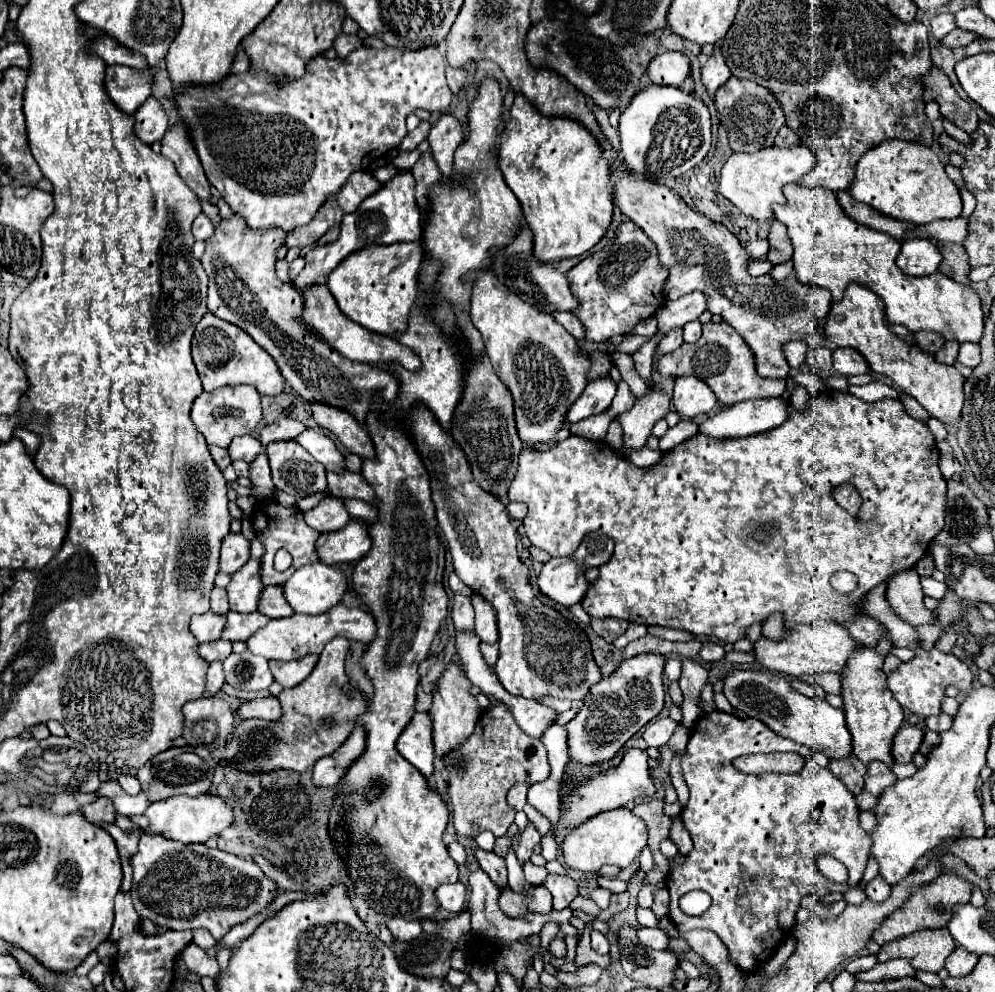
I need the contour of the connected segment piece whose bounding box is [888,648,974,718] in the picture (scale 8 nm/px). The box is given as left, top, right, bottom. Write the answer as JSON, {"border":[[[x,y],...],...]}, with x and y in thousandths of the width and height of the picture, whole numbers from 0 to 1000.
{"border":[[[939,653],[935,657],[933,655],[921,657],[921,663],[917,667],[907,669],[901,677],[896,677],[892,681],[892,694],[898,700],[898,704],[905,708],[907,714],[913,714],[915,718],[931,724],[935,720],[945,718],[945,708],[949,704],[953,690],[959,690],[961,694],[965,694],[965,698],[973,700],[977,694],[977,685],[979,685],[979,681],[977,681],[975,673],[965,663],[961,663],[957,659],[955,661],[947,659]]]}

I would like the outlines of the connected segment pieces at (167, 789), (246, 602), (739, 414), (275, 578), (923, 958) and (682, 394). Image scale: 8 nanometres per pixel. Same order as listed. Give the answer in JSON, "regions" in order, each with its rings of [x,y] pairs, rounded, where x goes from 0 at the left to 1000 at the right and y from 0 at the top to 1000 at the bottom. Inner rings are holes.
{"regions":[[[[185,752],[185,754],[173,754],[171,758],[163,758],[163,760],[155,762],[145,774],[139,776],[137,782],[143,790],[143,796],[149,800],[149,804],[153,808],[157,808],[157,806],[169,806],[179,800],[185,800],[185,802],[207,800],[213,794],[215,772],[217,772],[217,768],[209,754]]],[[[251,565],[241,577],[233,579],[231,589],[227,591],[231,603],[231,615],[241,619],[251,619],[259,615],[259,605],[265,595],[261,581],[261,565]]],[[[786,399],[748,403],[704,427],[704,435],[716,442],[750,442],[782,431],[792,421],[794,405]]],[[[271,506],[257,508],[257,512],[255,512],[255,534],[257,534],[257,540],[263,544],[263,548],[267,550],[267,558],[263,563],[263,579],[265,579],[265,589],[267,591],[271,591],[271,589],[285,589],[289,585],[289,581],[295,579],[295,575],[299,575],[306,569],[314,569],[314,567],[322,565],[320,556],[318,556],[318,544],[322,542],[322,536],[312,532],[306,526],[306,518],[302,514],[297,514],[297,512],[285,512],[281,508],[271,508]],[[281,552],[287,552],[295,560],[293,573],[287,575],[285,579],[277,577],[275,569],[273,569],[275,558]]],[[[953,935],[925,938],[886,954],[882,960],[882,970],[911,966],[919,978],[943,980],[949,976],[949,968],[957,962],[959,956],[961,950],[957,948]]],[[[681,379],[675,397],[675,409],[685,421],[712,417],[720,407],[718,395],[699,379]]]]}

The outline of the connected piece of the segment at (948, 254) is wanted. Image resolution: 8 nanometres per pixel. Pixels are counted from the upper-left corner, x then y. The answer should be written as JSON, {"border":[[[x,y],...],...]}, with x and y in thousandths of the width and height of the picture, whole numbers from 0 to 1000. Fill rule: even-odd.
{"border":[[[943,244],[941,246],[949,258],[947,266],[945,266],[945,274],[951,276],[953,280],[967,284],[967,286],[975,286],[973,274],[977,272],[973,266],[973,256],[969,252],[967,246],[957,246],[957,244]]]}

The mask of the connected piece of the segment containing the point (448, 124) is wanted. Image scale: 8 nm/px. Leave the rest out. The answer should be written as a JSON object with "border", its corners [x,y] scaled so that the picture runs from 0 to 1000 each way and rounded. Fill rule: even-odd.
{"border":[[[444,115],[434,127],[430,143],[434,157],[446,177],[456,175],[456,153],[466,143],[466,129],[454,115]]]}

